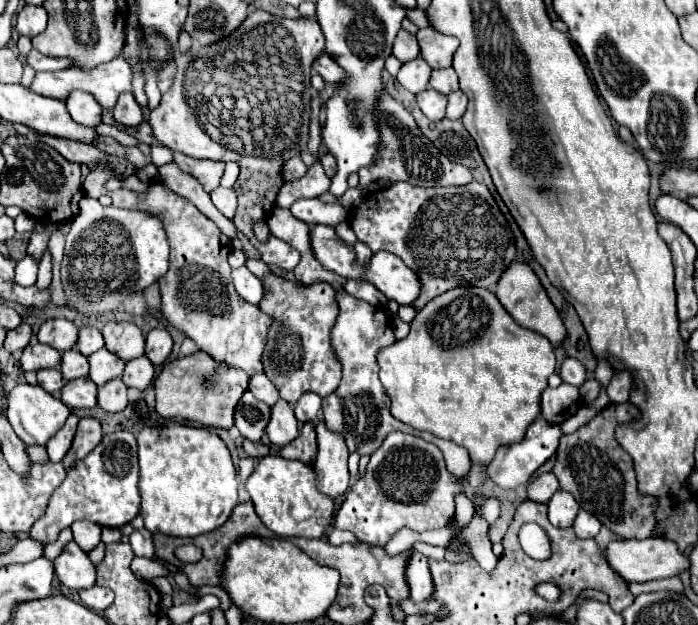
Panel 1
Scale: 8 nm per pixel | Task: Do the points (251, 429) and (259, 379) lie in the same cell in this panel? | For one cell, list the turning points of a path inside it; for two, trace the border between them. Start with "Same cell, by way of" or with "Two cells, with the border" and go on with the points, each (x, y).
Two cells, with the border (248, 389), (253, 393), (253, 396), (255, 396), (257, 400), (265, 402), (265, 404), (268, 404), (270, 407)

